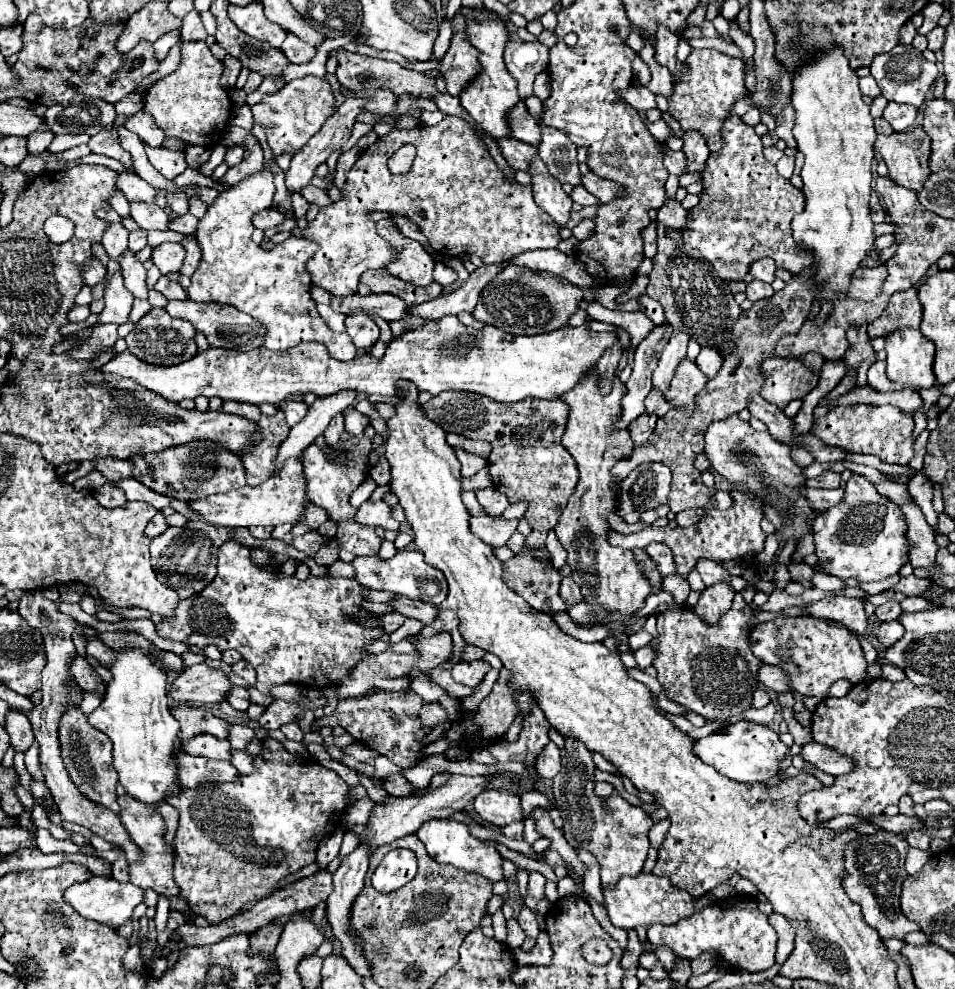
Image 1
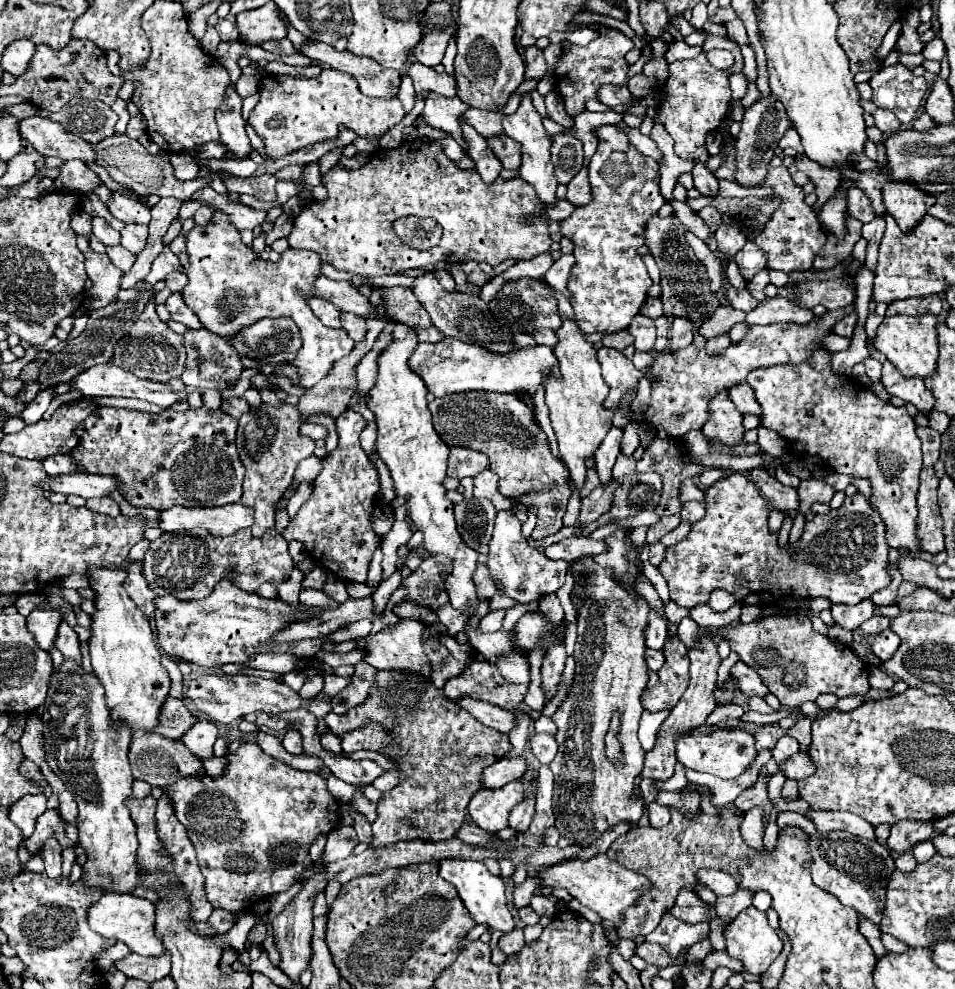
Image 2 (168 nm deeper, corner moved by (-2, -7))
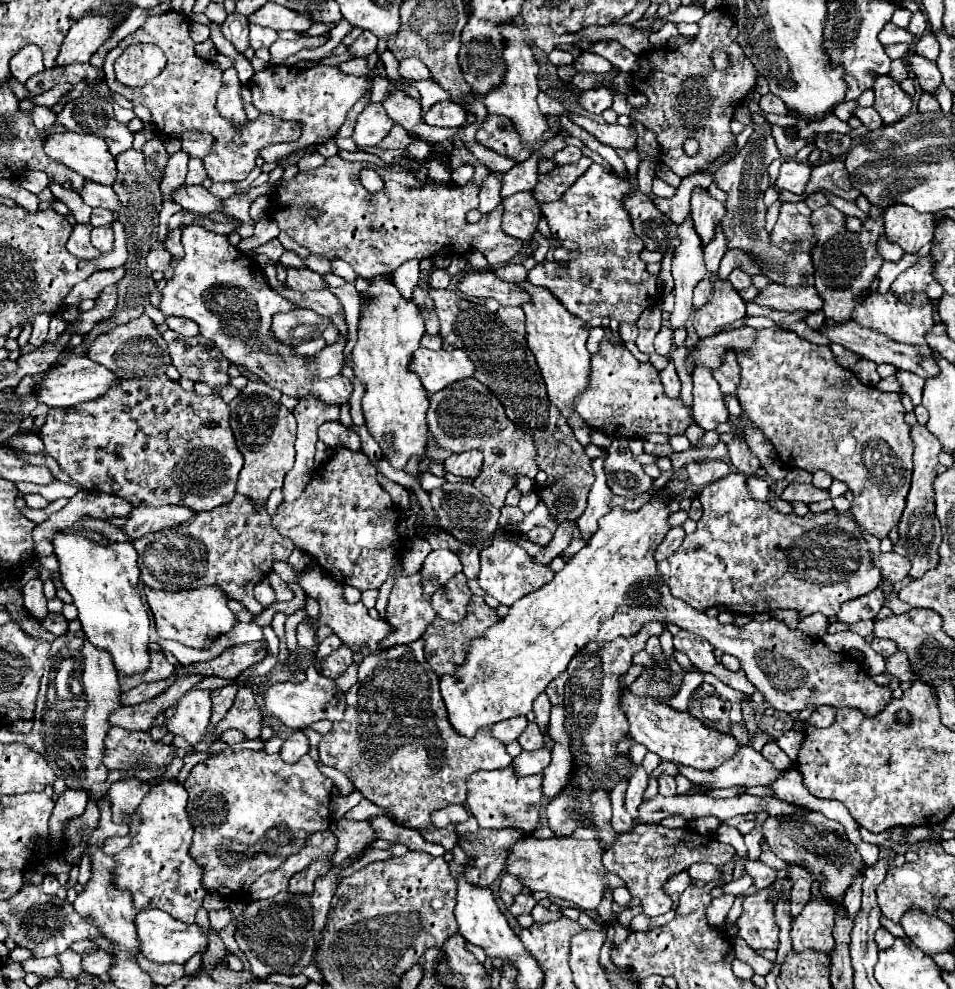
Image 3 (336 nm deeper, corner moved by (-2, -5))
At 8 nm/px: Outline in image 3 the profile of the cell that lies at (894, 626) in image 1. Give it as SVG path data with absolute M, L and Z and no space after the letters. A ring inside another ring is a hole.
M872 638L870 646L872 646L872 650L874 650L876 654L880 654L880 656L884 656L884 658L888 658L888 656L892 656L892 654L896 654L896 652L898 652L898 648L896 648L896 644L894 644L892 640Z

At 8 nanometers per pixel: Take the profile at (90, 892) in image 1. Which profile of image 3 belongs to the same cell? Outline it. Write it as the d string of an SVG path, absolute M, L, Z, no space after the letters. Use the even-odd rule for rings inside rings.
M144 908L136 914L136 932L140 940L140 952L152 962L178 962L184 964L196 952L204 952L208 938L202 934L198 924L184 924L160 908Z

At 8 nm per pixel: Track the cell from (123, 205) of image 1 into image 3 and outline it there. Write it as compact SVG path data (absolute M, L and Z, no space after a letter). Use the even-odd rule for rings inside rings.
M70 130L60 134L54 132L46 136L44 152L86 180L112 186L116 178L116 160L110 154L108 144L98 136L72 134Z

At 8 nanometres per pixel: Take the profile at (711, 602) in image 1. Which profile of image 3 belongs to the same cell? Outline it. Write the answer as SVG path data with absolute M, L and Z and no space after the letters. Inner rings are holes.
M660 774L658 776L658 784L660 784L660 794L662 796L676 796L676 780L674 776L668 776L668 774Z

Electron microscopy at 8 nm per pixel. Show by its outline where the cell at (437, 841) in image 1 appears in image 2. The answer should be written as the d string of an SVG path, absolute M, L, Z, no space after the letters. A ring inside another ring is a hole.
M440 860L440 876L456 886L460 900L464 902L470 918L476 924L484 924L484 926L488 926L488 930L496 930L502 936L510 934L514 930L514 920L512 920L512 914L506 906L504 882L502 882L502 878L496 878L494 874L490 874L482 862Z

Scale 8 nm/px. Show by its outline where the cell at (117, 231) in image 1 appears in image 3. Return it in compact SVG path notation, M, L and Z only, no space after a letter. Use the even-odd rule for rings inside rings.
M94 208L92 210L92 220L90 220L92 226L112 226L112 222L114 222L112 212L108 212L104 208Z

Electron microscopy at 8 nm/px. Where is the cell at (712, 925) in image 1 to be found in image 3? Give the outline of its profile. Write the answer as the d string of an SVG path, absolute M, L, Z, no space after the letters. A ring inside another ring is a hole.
M776 880L762 892L754 892L744 898L744 912L738 924L738 936L746 940L748 946L754 950L776 950L778 948L778 926L774 922L774 906L768 900L768 890L776 888L778 892L784 890L786 894L792 888L792 882Z

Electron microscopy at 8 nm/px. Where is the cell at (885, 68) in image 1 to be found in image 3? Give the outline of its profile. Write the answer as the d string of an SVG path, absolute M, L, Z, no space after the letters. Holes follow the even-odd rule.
M888 74L878 76L874 82L874 96L876 100L872 108L882 116L884 124L894 124L912 108L912 98L900 88L900 82Z

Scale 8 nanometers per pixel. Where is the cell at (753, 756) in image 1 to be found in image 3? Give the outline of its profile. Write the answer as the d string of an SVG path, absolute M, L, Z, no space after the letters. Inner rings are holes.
M628 688L622 692L622 708L630 722L632 740L644 744L650 752L658 754L662 760L678 762L682 766L692 766L698 770L714 770L726 760L734 758L740 748L740 742L732 734L724 734L704 726L702 720L694 718L690 712L680 712L666 704L638 698Z

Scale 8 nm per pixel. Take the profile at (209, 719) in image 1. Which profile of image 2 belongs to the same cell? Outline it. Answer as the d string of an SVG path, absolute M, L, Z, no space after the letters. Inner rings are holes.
M168 696L164 706L160 708L160 722L154 732L162 734L164 738L180 740L180 734L184 734L184 730L188 730L188 726L192 726L192 722L196 722L196 716L190 714L190 710L184 706L184 702Z

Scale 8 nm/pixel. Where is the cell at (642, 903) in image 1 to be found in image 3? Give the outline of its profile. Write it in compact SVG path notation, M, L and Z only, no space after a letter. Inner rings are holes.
M526 836L518 840L510 848L510 856L506 860L506 870L512 876L518 876L520 882L532 892L542 890L546 894L564 898L574 902L580 910L596 910L606 892L616 890L618 886L626 886L616 874L610 874L602 864L602 848L596 840L576 840L576 838L550 838L536 840L534 836Z

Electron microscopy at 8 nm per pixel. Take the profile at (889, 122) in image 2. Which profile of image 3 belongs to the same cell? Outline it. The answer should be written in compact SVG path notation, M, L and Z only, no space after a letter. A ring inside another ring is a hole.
M856 108L854 114L864 122L864 126L868 126L870 130L878 130L882 128L882 120L880 114L874 108Z

